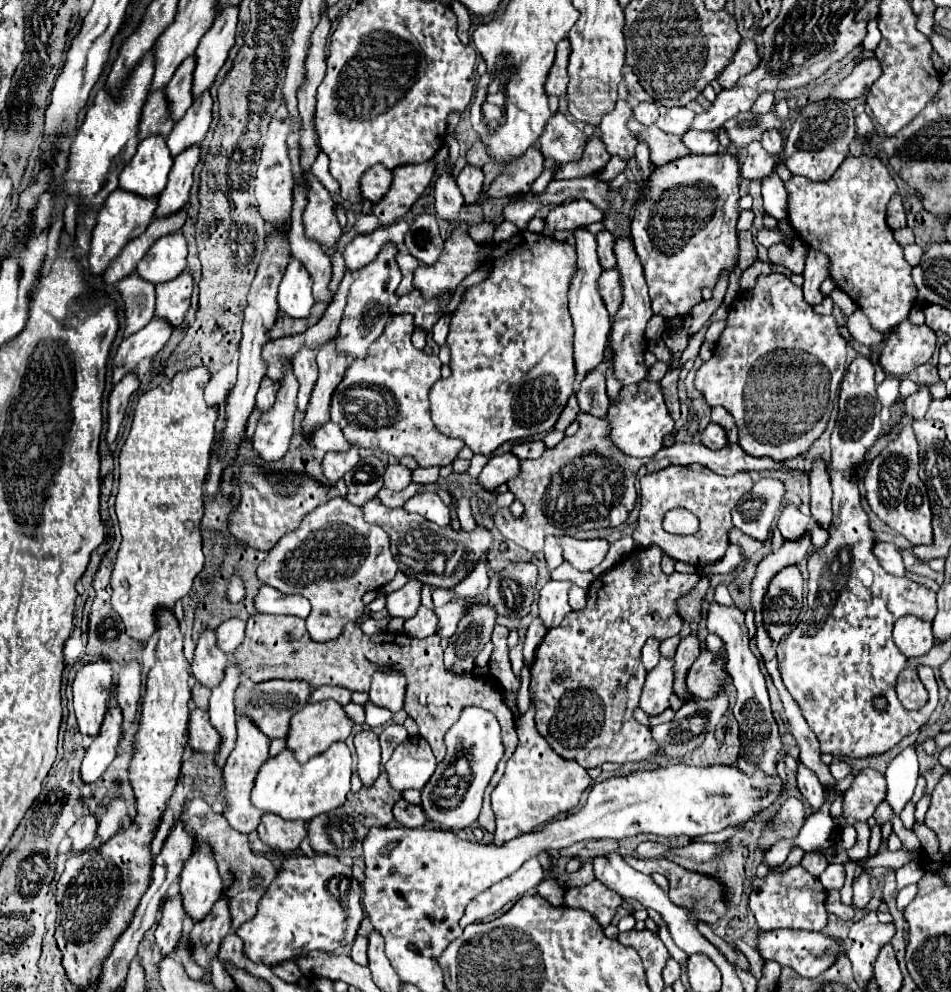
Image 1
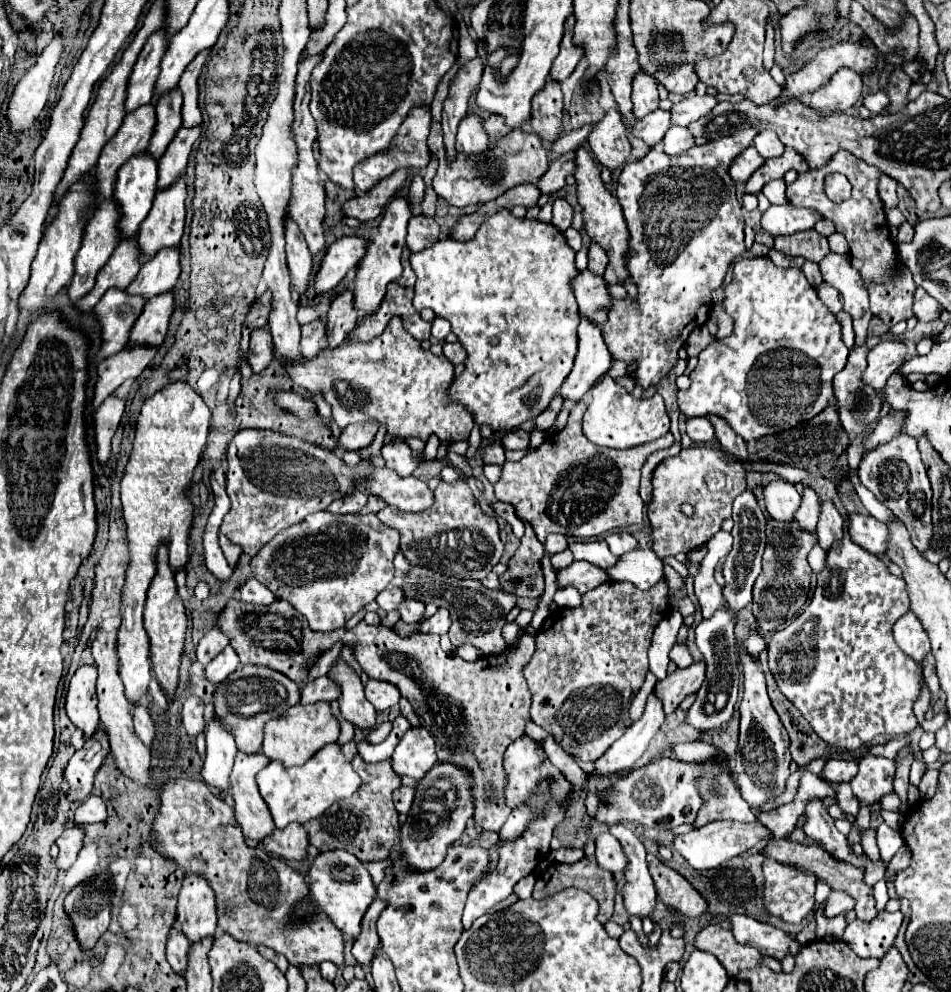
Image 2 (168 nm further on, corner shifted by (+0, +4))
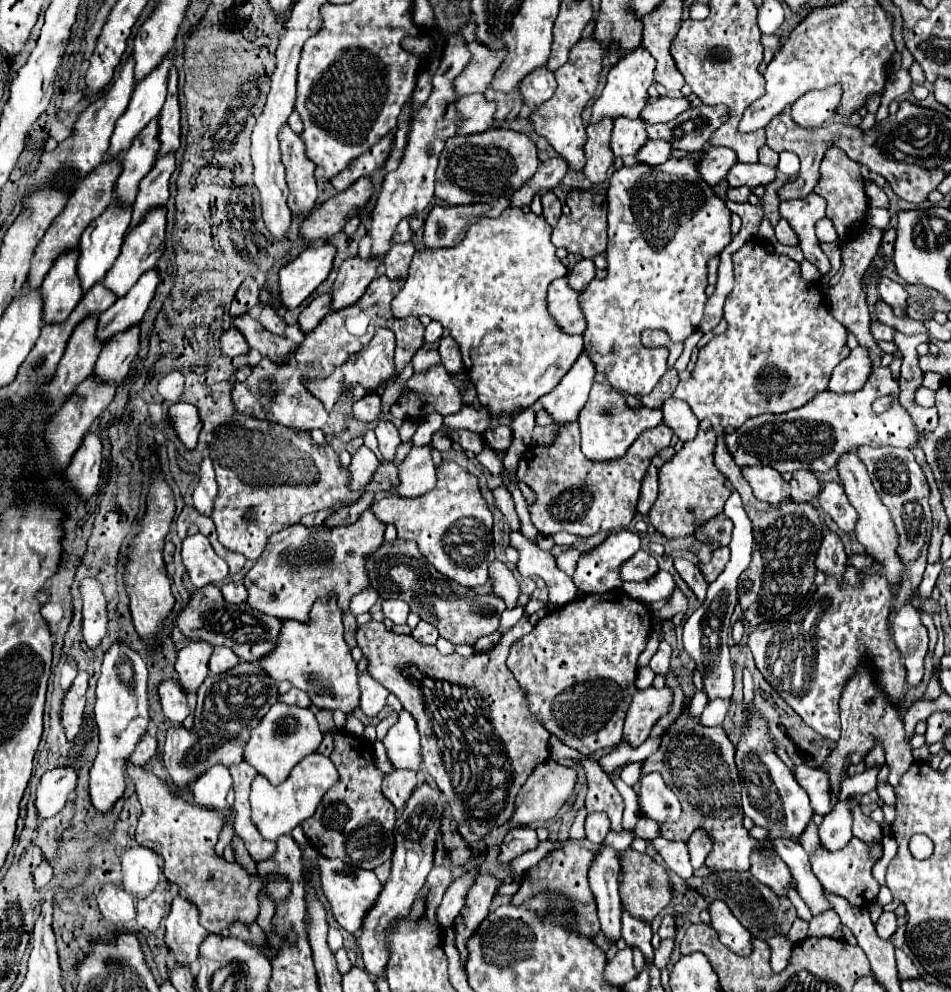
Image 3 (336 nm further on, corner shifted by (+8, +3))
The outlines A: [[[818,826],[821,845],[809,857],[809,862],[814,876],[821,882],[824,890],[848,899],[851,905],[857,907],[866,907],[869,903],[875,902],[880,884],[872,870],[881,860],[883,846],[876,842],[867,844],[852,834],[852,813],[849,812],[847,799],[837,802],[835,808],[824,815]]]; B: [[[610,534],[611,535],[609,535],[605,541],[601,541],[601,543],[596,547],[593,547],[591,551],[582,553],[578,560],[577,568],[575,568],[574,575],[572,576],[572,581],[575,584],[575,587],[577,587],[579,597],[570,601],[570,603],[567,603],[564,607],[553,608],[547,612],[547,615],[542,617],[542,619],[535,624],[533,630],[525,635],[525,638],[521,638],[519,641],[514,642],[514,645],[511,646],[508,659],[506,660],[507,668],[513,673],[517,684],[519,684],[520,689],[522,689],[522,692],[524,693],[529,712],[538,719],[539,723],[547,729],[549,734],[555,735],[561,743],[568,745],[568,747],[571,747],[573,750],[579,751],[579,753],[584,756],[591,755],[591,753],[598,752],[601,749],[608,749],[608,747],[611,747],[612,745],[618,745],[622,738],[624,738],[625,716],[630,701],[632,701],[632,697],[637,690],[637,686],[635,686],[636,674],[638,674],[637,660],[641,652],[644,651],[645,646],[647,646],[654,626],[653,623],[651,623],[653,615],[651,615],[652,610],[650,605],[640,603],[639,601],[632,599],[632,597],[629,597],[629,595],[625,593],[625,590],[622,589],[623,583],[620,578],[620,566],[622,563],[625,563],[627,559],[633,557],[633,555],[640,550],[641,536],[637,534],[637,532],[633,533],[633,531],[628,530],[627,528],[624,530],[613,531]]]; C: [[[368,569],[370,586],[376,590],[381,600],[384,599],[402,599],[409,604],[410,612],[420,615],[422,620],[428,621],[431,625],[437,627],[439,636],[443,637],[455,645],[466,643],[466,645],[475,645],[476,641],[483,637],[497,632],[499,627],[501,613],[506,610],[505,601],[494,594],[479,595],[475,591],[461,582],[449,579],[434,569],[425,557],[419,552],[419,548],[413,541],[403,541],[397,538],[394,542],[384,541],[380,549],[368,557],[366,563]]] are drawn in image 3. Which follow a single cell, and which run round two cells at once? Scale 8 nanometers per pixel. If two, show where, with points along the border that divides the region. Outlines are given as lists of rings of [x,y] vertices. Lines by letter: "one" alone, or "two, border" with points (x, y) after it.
A: two, border (853, 835), (846, 844), (836, 850), (829, 850), (821, 845)
B: two, border (621, 588), (613, 588), (602, 593), (586, 592), (579, 595)
C: one

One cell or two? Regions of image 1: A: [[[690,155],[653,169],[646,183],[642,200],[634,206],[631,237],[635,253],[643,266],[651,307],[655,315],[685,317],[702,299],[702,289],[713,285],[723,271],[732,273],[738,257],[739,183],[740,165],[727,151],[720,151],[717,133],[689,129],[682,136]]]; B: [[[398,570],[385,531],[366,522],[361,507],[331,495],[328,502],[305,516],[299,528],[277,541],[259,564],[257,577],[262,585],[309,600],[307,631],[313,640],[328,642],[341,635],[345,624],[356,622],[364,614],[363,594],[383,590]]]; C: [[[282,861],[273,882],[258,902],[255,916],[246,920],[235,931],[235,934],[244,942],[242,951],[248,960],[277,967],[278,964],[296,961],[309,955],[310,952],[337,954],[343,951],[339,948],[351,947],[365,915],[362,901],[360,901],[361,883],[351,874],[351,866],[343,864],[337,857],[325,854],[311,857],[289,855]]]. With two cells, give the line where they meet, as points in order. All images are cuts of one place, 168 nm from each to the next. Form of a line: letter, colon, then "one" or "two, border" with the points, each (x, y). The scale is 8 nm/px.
A: two, border (720, 152), (710, 154), (690, 153)
B: one
C: one

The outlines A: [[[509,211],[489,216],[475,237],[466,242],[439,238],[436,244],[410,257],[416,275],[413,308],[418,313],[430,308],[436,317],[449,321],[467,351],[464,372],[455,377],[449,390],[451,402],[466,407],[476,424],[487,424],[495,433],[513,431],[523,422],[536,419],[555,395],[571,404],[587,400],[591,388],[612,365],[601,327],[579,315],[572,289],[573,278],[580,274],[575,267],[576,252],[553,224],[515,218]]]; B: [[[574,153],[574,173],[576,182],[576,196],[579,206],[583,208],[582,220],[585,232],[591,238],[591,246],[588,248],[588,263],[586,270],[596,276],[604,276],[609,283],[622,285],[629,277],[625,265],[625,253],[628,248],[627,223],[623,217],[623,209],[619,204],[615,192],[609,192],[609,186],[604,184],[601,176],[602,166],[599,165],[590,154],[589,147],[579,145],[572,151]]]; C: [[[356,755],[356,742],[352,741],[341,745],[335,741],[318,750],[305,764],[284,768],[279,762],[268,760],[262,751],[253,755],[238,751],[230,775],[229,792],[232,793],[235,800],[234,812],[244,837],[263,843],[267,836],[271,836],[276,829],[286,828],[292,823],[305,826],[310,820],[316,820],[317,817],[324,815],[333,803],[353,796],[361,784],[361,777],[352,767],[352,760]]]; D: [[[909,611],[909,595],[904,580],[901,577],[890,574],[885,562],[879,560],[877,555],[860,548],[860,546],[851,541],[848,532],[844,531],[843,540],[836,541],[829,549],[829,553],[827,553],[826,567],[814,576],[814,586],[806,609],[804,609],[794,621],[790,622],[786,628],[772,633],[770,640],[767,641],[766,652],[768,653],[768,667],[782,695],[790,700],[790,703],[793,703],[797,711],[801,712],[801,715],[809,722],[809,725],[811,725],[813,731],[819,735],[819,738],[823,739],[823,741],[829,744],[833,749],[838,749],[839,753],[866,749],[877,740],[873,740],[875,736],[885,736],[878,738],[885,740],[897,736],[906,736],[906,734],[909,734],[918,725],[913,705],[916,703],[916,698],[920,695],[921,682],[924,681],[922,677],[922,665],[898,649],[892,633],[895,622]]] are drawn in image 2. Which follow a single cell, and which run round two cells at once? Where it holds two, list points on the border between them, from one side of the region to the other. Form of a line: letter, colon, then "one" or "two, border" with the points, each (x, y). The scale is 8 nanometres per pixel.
A: two, border (581, 317), (577, 325), (577, 350), (573, 364), (563, 383), (558, 388), (558, 394)
B: two, border (592, 243), (595, 242), (607, 256), (604, 275)
C: two, border (270, 761), (255, 776), (255, 780), (258, 792), (268, 808), (269, 815), (276, 828)
D: one

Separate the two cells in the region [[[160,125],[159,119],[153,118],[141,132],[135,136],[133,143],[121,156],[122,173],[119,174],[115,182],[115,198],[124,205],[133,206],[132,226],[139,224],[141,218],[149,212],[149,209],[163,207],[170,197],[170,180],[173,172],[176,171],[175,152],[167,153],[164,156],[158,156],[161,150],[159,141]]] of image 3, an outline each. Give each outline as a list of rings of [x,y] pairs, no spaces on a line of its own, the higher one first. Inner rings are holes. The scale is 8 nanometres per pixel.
[[[153,118],[141,132],[135,136],[133,143],[121,156],[122,173],[115,182],[115,198],[124,205],[130,205],[137,198],[139,183],[151,171],[158,159],[161,143],[159,141],[159,119]]]
[[[175,152],[158,156],[153,167],[139,183],[137,198],[133,201],[132,226],[139,224],[149,209],[163,207],[170,197],[170,180],[176,171]]]

